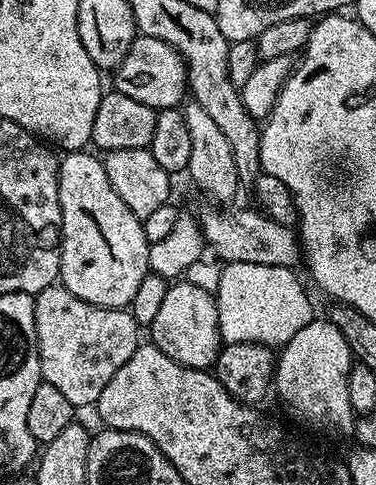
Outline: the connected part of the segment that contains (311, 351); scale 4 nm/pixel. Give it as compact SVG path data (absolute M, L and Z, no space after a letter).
M316 317L281 348L274 368L273 394L278 394L279 401L312 430L349 436L356 422L348 399L349 371L355 362L344 333L329 318Z

